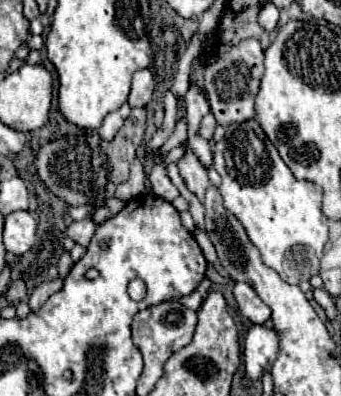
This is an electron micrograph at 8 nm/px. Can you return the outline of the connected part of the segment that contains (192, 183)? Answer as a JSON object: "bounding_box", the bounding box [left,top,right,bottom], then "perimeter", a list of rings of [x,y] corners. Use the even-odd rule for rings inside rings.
{"bounding_box":[178,150,210,202],"perimeter":[[[188,150],[188,154],[178,162],[178,168],[180,168],[180,176],[184,178],[188,190],[194,192],[200,202],[204,202],[204,192],[210,188],[210,180],[208,180],[206,168],[198,162],[192,150]]]}

